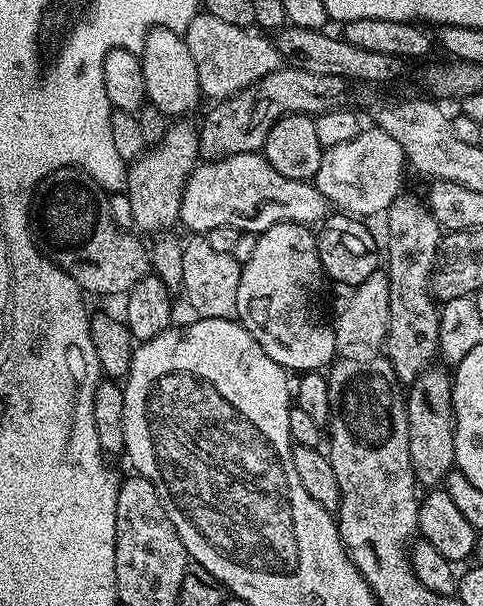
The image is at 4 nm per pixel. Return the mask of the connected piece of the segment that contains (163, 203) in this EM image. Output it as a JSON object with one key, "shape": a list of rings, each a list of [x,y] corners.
{"shape":[[[178,119],[167,124],[166,134],[159,145],[147,148],[146,152],[129,166],[126,175],[126,196],[131,201],[133,228],[146,233],[162,235],[173,230],[180,221],[180,203],[186,180],[200,161],[198,152],[198,129],[189,125],[189,120]]]}

